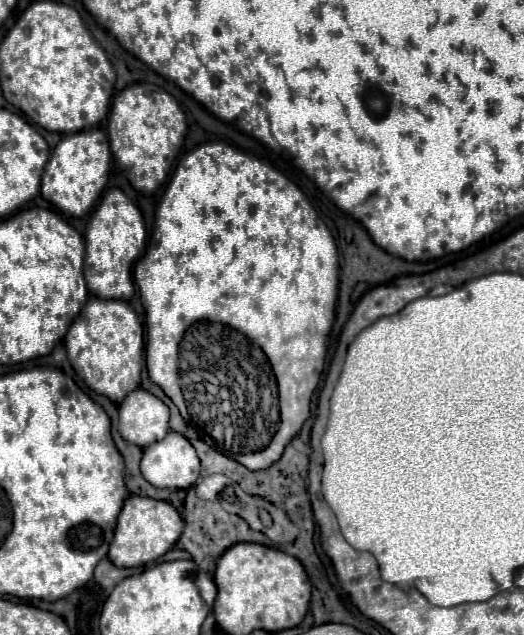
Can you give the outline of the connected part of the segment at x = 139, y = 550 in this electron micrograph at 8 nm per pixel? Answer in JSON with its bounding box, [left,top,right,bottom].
[109,495,183,567]

